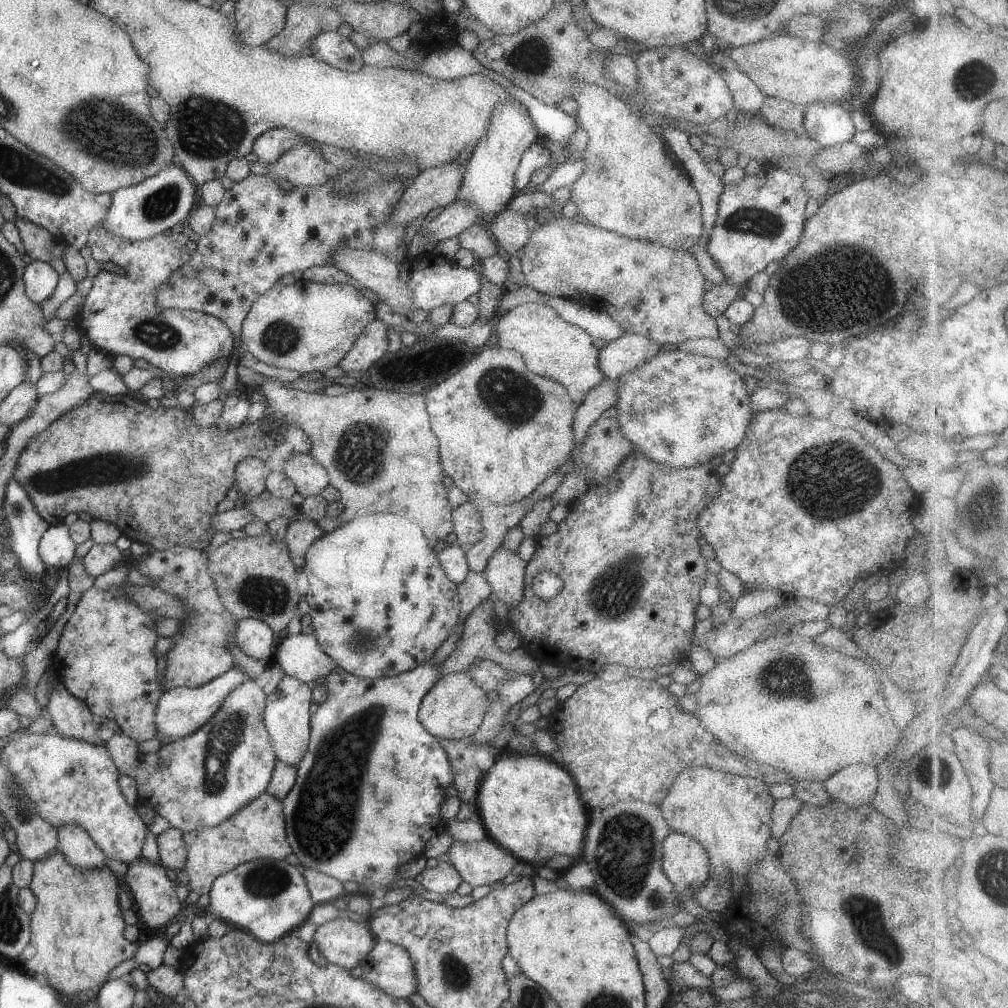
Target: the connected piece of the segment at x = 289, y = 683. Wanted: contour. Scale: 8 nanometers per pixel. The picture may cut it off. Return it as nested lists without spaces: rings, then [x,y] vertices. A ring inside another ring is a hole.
[[[285,675],[277,682],[273,692],[265,696],[263,724],[276,760],[283,762],[285,766],[296,768],[301,758],[305,756],[310,730],[308,708],[312,701],[311,695],[312,691],[309,690],[307,683]]]

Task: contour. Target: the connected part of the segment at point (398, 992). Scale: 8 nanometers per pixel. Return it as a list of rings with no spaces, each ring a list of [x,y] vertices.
[[[377,941],[361,962],[361,980],[393,998],[415,993],[415,976],[408,953],[395,943]]]

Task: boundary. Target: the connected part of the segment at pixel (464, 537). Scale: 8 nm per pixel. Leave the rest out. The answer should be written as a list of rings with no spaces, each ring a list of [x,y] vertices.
[[[473,503],[464,504],[451,510],[452,532],[457,537],[456,544],[466,548],[471,547],[477,540],[481,540],[481,524],[479,512]]]

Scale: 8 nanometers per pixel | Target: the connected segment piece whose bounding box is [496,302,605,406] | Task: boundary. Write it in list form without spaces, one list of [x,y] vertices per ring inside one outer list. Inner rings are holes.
[[[540,302],[517,304],[509,312],[502,312],[496,325],[497,345],[517,352],[531,374],[555,380],[566,389],[573,404],[579,406],[587,392],[604,380],[605,374],[597,367],[597,350],[589,334],[557,317],[549,306]]]

